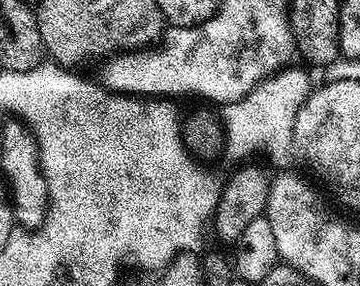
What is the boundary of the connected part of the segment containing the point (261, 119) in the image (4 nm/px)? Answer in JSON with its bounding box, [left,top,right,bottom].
[222,65,313,161]

